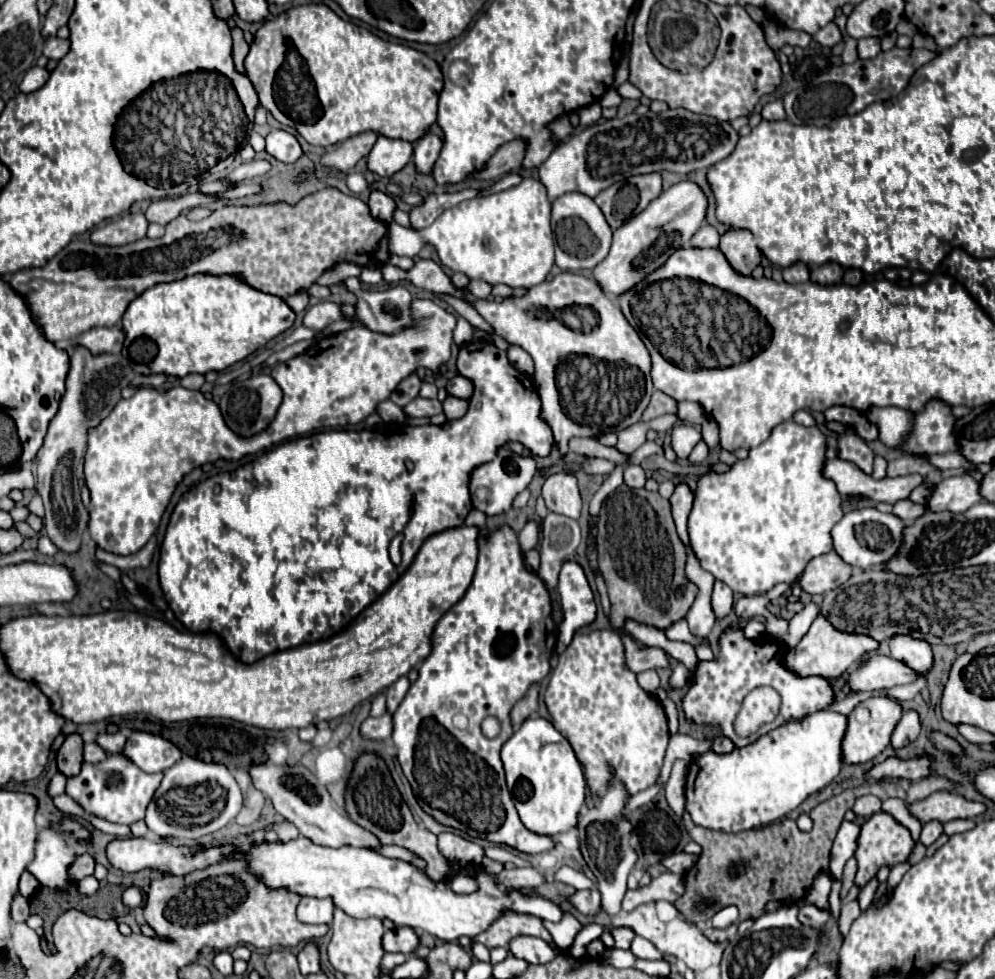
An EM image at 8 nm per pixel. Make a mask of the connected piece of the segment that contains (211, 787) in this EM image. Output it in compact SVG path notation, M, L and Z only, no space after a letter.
M183 755L173 767L165 771L159 789L147 807L145 823L155 835L169 835L179 841L197 841L233 821L241 805L243 797L239 785L225 765L205 763Z

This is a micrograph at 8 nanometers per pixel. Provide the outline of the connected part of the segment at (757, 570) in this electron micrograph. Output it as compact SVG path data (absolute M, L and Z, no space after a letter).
M789 419L779 423L771 437L751 449L749 457L735 463L731 471L703 475L689 515L689 539L701 567L741 595L767 593L777 583L795 583L813 557L833 549L831 529L843 517L841 495L835 483L821 475L823 463L825 435L817 427L803 427Z

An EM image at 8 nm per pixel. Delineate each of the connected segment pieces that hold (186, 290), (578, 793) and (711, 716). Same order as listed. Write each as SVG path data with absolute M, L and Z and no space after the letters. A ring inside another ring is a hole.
M197 273L181 281L155 285L137 297L123 315L125 347L131 355L133 369L143 375L163 373L173 377L223 371L269 343L279 333L287 331L293 323L295 311L281 297L249 289L249 285L245 285L245 281L237 281L237 277L209 277L209 273Z
M529 717L501 749L507 787L523 825L537 835L557 835L577 825L577 815L585 803L585 773L569 741L543 717Z
M727 627L719 637L717 657L713 661L699 661L693 677L689 679L689 691L681 701L685 717L695 725L719 727L723 735L729 737L737 749L741 749L757 741L757 737L763 737L765 733L785 725L785 721L803 721L803 717L823 711L835 701L835 691L831 683L825 681L825 677L797 677L797 673L785 669L781 661L783 661L783 649L779 641L767 639L763 635L759 639L747 639L741 627ZM761 685L769 685L781 695L783 701L781 711L775 717L775 721L763 725L757 733L741 739L733 731L735 715L739 713L739 705L743 703L743 697Z

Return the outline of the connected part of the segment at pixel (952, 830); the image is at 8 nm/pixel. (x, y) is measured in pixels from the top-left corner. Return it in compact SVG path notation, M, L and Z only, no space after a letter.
M955 819L955 821L949 821L949 823L943 825L943 829L945 829L947 835L965 833L965 831L969 831L969 829L973 829L973 827L975 827L975 823L973 823L971 819L967 819L967 821L963 821L963 819Z

